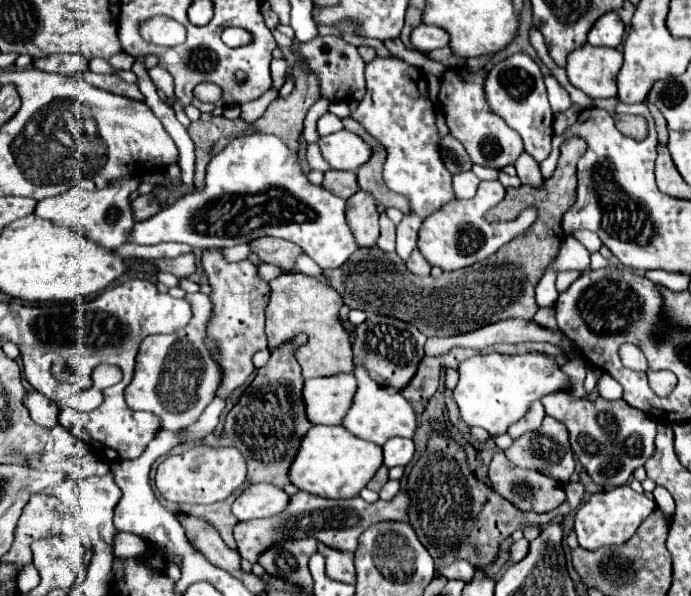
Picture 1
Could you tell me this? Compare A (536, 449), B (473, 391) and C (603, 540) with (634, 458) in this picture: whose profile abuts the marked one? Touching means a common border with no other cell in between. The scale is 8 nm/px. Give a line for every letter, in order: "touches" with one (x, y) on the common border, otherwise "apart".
A: touches (567, 432)
B: touches (551, 393)
C: touches (617, 486)

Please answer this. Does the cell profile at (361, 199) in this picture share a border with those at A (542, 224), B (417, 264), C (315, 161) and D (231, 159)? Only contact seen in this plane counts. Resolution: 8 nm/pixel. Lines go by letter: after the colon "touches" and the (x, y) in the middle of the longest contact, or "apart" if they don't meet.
A: touches (367, 247)
B: apart
C: apart
D: touches (349, 226)

